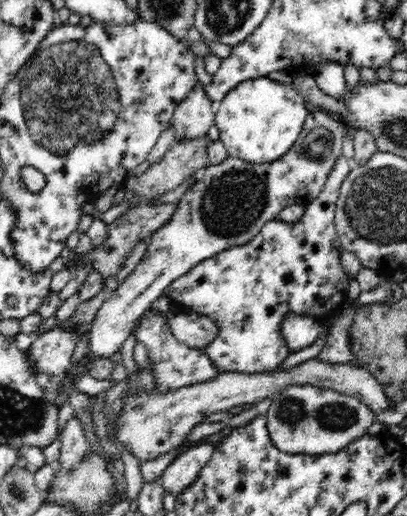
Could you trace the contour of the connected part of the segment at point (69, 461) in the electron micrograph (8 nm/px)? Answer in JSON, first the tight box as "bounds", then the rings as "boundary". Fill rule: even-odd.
{"bounds":[60,415,90,472],"boundary":[[[76,415],[72,416],[64,424],[61,430],[61,456],[60,469],[70,472],[74,466],[78,466],[79,462],[87,455],[90,450],[90,445],[86,441],[84,430],[82,430],[82,423]]]}

